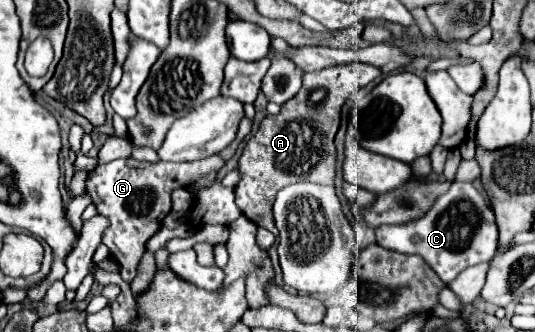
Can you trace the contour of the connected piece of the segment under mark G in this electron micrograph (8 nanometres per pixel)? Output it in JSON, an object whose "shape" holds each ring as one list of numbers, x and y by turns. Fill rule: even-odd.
{"shape":[[208,156,196,162,138,162,132,158,120,158,98,166,88,174,86,190,92,196,98,212,110,218,110,226,104,232,104,244,110,248,112,256,120,264,120,274,124,282,132,282,146,252,146,240,162,226,164,216,170,212,172,192,182,188,182,184,194,184,210,172,218,172,224,166,222,156]]}

